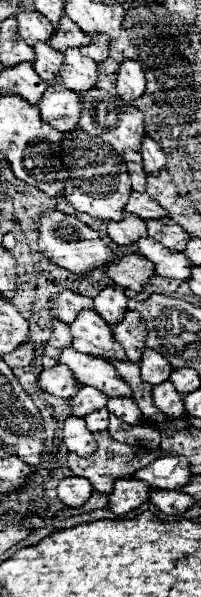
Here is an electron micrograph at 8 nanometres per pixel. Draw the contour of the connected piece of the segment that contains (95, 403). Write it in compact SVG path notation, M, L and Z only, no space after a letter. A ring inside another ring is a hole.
M83 386L77 392L77 396L71 398L71 408L73 408L75 416L87 416L89 412L105 408L107 402L109 402L109 398L103 392L99 392L93 386Z

